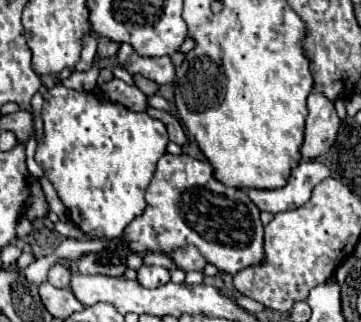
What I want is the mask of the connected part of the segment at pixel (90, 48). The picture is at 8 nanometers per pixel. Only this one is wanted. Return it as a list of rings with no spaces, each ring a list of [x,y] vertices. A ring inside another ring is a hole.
[[[85,35],[83,51],[81,51],[81,61],[75,65],[75,69],[77,71],[89,71],[93,67],[95,55],[97,55],[97,37],[95,35]]]

